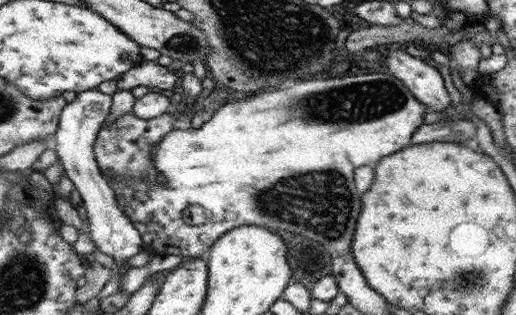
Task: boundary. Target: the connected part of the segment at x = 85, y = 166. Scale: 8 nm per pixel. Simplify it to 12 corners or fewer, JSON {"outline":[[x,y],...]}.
{"outline":[[77,92],[54,148],[80,192],[91,241],[124,275],[146,247],[99,168],[112,96]]}

